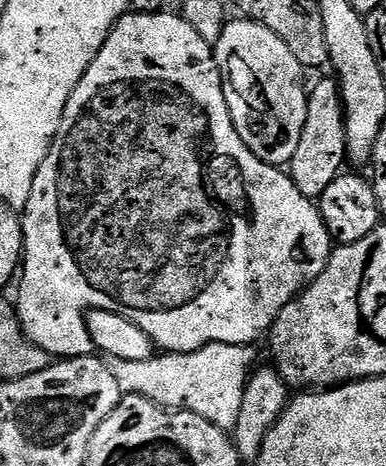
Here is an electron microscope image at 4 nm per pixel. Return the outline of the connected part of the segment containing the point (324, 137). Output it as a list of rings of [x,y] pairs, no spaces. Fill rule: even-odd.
[[[336,78],[319,80],[308,88],[307,94],[307,121],[303,121],[303,137],[299,137],[295,157],[287,164],[287,174],[303,197],[316,201],[327,190],[327,185],[343,174],[341,166],[347,163],[347,125],[341,85]]]

